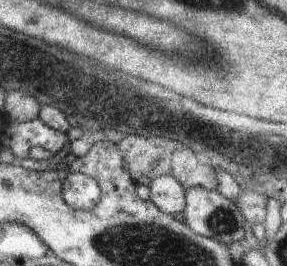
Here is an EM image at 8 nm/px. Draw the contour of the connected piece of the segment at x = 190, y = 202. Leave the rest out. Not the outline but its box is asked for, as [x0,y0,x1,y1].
[184,188,244,244]

